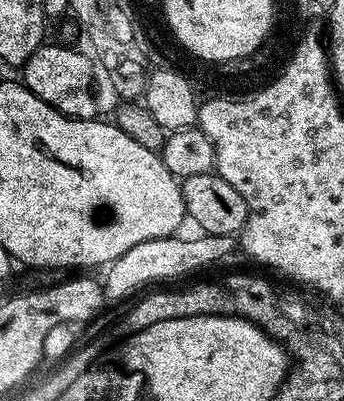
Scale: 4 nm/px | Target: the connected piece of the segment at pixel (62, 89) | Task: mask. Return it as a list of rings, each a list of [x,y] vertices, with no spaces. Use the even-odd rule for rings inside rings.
[[[42,45],[32,53],[30,60],[24,62],[22,84],[27,90],[34,92],[38,100],[50,104],[67,118],[95,119],[97,114],[96,94],[92,91],[93,59],[85,54],[72,46]]]

